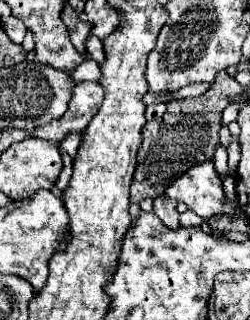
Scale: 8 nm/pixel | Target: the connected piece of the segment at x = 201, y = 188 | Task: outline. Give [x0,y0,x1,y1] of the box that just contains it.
[165,160,233,220]

